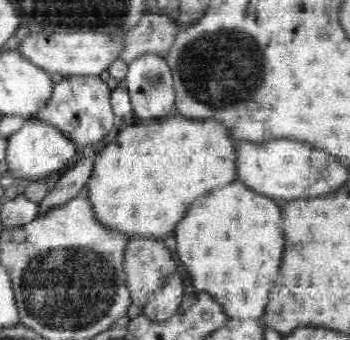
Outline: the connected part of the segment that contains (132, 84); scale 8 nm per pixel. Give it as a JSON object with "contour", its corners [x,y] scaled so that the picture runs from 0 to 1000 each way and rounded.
{"contour":[[[414,156],[414,162],[391,168],[386,179],[366,188],[366,212],[346,250],[360,259],[371,279],[377,303],[374,338],[426,359],[497,335],[503,274],[491,215],[474,191],[477,182],[469,168],[440,156]]]}

